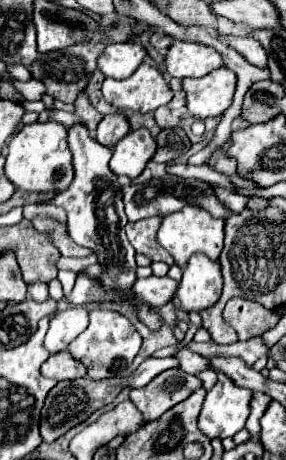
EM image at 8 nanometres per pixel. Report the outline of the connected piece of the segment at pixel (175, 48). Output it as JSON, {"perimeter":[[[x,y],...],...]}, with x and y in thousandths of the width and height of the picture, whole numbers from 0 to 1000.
{"perimeter":[[[612,87],[591,100],[570,135],[584,161],[605,170],[647,170],[647,165],[703,170],[724,157],[780,143],[773,117],[759,117],[745,104],[640,87]]]}

